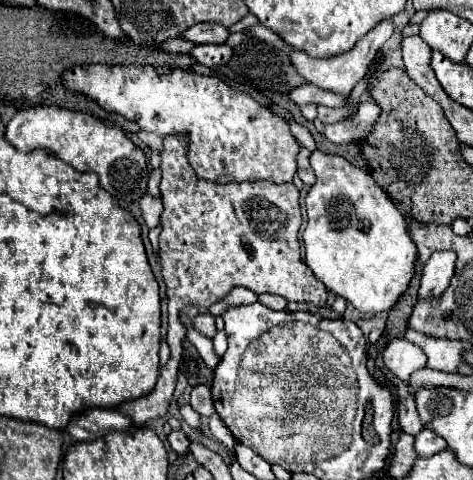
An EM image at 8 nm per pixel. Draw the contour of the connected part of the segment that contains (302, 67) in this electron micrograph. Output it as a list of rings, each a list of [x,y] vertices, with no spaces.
[[[386,18],[374,30],[370,30],[364,38],[360,38],[356,42],[356,46],[348,52],[336,54],[332,58],[312,58],[302,50],[294,50],[294,52],[290,52],[290,60],[296,66],[296,70],[300,72],[300,76],[304,76],[308,82],[312,82],[312,84],[316,84],[324,90],[332,90],[332,92],[338,92],[338,94],[348,94],[356,86],[356,82],[368,72],[370,62],[374,60],[374,56],[382,48],[382,44],[392,36],[392,30],[394,30],[394,24],[392,24],[390,18]]]

